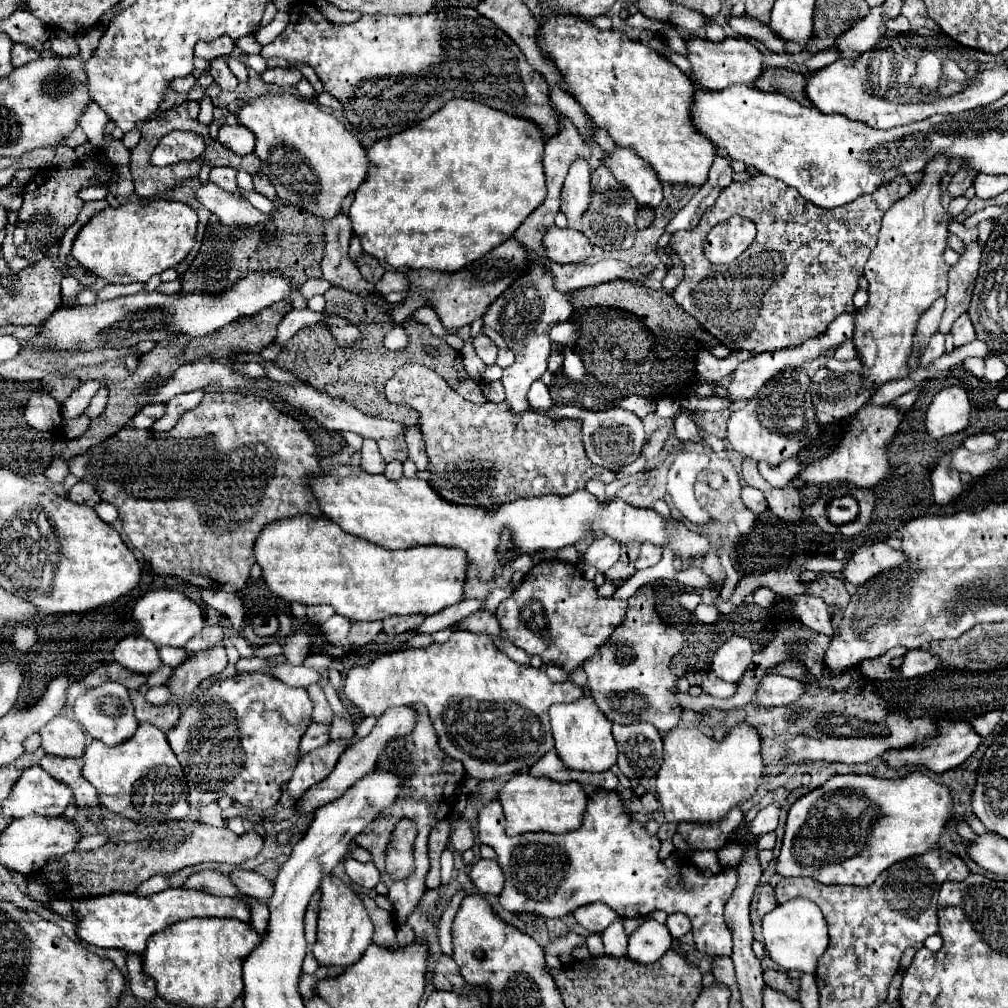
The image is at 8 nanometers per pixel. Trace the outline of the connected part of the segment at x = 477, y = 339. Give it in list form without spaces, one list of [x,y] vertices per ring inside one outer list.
[[[478,334],[472,338],[472,346],[474,346],[474,352],[478,354],[478,358],[482,358],[484,364],[494,364],[496,362],[496,354],[498,354],[498,348],[496,344],[484,336],[484,334]]]

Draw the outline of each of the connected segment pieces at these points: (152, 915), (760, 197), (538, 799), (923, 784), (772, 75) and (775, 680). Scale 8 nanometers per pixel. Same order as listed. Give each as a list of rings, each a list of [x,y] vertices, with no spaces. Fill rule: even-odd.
[[[170,888],[158,894],[150,896],[138,896],[138,894],[124,894],[124,892],[112,892],[96,898],[86,900],[74,900],[72,910],[76,916],[76,936],[84,940],[86,944],[98,946],[98,948],[114,948],[114,950],[126,950],[134,954],[142,954],[146,940],[164,930],[170,924],[176,924],[180,920],[188,920],[194,916],[202,918],[236,918],[242,922],[250,922],[250,908],[244,900],[234,898],[218,898],[206,892],[198,892],[192,888]]]
[[[758,174],[746,182],[732,182],[726,186],[716,204],[710,206],[694,230],[680,230],[672,236],[670,246],[678,252],[680,260],[686,266],[684,280],[674,290],[674,300],[692,314],[718,342],[726,344],[730,352],[776,352],[784,348],[794,348],[806,340],[826,332],[830,322],[840,314],[852,314],[856,308],[852,296],[858,290],[858,278],[864,272],[864,264],[878,240],[880,222],[884,212],[902,196],[912,190],[906,176],[882,184],[882,188],[872,194],[858,196],[842,208],[818,208],[808,200],[802,200],[796,188],[786,186],[782,180]],[[730,216],[752,216],[756,222],[754,242],[732,262],[732,264],[712,264],[704,258],[702,242],[706,234],[720,222]]]
[[[514,774],[498,792],[498,800],[506,818],[506,834],[516,836],[524,832],[552,832],[562,834],[576,830],[586,808],[586,794],[578,782],[560,784],[546,776]]]
[[[912,772],[896,780],[882,780],[868,774],[832,776],[824,786],[802,796],[790,808],[784,842],[776,860],[776,874],[810,876],[822,884],[870,886],[890,864],[936,848],[936,842],[948,820],[948,812],[952,812],[950,790],[942,784],[936,784],[922,772]]]
[[[764,68],[764,72],[758,76],[754,86],[758,90],[766,90],[766,92],[780,92],[780,94],[800,102],[802,106],[812,106],[804,94],[806,76],[802,76],[798,72],[784,70],[784,68]]]
[[[766,674],[756,688],[756,704],[760,706],[782,706],[796,702],[804,692],[804,684],[794,678],[784,678],[778,674]]]

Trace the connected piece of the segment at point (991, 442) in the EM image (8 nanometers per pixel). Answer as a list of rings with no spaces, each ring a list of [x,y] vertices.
[[[974,434],[974,436],[968,436],[968,438],[962,442],[964,448],[968,448],[970,452],[978,452],[978,454],[994,450],[996,444],[998,444],[998,442],[996,442],[996,438],[994,438],[992,434]]]

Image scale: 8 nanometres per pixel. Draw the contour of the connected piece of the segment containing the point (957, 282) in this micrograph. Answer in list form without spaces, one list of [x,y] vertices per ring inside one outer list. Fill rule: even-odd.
[[[968,244],[960,262],[950,268],[948,292],[946,292],[946,310],[944,310],[944,316],[940,322],[942,334],[948,334],[954,320],[970,308],[972,290],[974,290],[974,284],[978,278],[980,256],[982,256],[982,246],[980,244]]]

